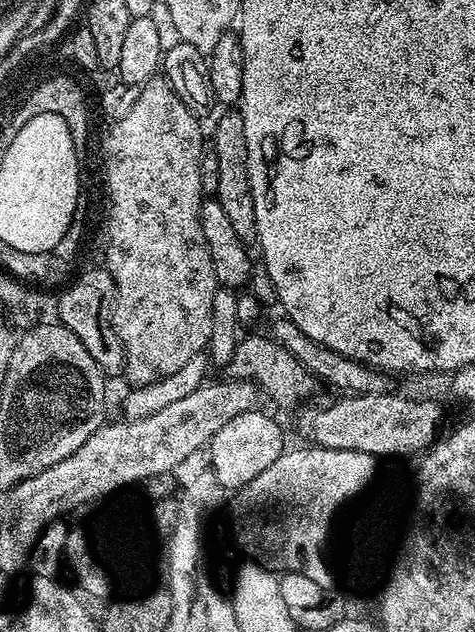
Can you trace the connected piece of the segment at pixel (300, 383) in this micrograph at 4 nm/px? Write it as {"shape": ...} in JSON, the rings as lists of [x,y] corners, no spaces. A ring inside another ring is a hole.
{"shape":[[[246,334],[239,339],[232,358],[224,366],[225,375],[231,380],[248,380],[257,384],[265,395],[267,392],[282,408],[290,408],[293,404],[301,405],[309,401],[316,387],[314,375],[269,335],[250,335],[254,334]]]}

